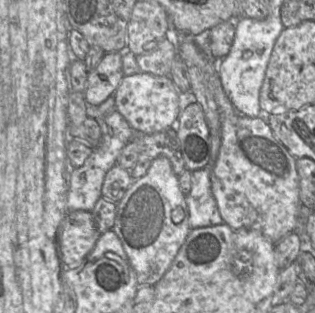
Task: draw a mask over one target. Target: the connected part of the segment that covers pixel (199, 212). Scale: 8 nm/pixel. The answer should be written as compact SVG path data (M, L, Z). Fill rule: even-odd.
M210 168L192 171L192 186L186 196L186 205L191 229L223 223L211 190Z

